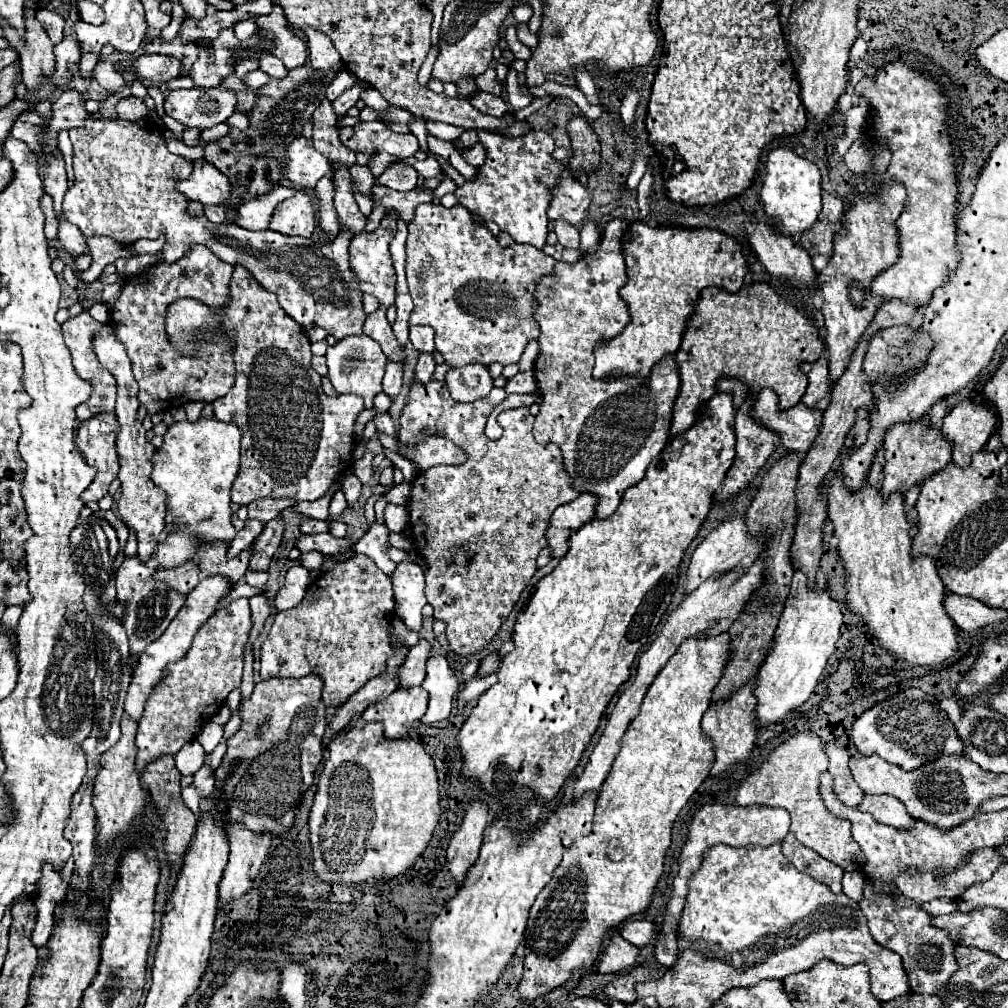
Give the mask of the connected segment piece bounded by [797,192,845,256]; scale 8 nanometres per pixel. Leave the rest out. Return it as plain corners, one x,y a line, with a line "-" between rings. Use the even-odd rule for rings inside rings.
823,192
823,210
815,226
811,226
801,236
797,236
799,246
803,246
811,256
833,254
833,238
841,230
843,210
845,210
843,200
839,196

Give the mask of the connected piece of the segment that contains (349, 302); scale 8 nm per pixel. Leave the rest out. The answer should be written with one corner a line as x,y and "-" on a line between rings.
89,116
85,122
85,128
75,128
69,132
71,144
73,144
73,170
75,170
75,184
67,190
63,200
63,216
75,224
85,236
107,236
113,238
125,246
131,246
139,238
159,238
159,232
165,228
167,242
161,250
161,260
175,262
191,244
205,244
213,250
215,256
229,264
239,264
251,272
251,276
269,292
277,294
281,308
303,328
321,326
327,334
335,336
337,340
351,336
351,334
363,334
363,322
367,314
363,312
359,282
355,282
355,274
351,274
349,268
349,242
353,238
351,230
347,226
341,228
339,238
331,242
331,246
315,242
311,238
287,238
283,234
273,234
271,230
263,232
251,232
245,228
239,228
235,224
223,224
215,226
213,222
207,222
205,216
191,218
187,214
187,196
179,194
175,190
175,182
189,178
193,164
187,162
181,156
175,156
167,150
165,138
161,136
159,124
149,122
147,118
141,122
127,122
121,118
95,118

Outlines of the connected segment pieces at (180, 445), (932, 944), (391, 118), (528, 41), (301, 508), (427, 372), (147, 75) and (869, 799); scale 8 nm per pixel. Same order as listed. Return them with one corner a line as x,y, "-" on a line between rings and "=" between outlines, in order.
199,416
195,422
183,420
167,428
163,446
153,456
151,480
167,494
167,520
173,520
175,530
155,548
153,558
159,568
167,570
191,560
203,542
231,542
235,538
237,530
231,524
229,490
239,470
239,440
241,430
217,418
=
867,878
859,910
867,918
867,926
873,940
903,958
903,968
909,976
911,992
935,994
947,984
947,980
955,972
955,942
949,938
947,930
941,930
931,924
931,916
921,908
921,904
905,898
893,882
=
389,106
387,112
385,112
385,118
383,122
391,122
391,124
407,124
411,121
411,114
407,110
399,110
399,108
393,108
=
518,24
517,26
517,37
530,49
535,48
538,45
538,38
535,34
532,34
527,24
=
347,472
343,473
341,477
335,479
335,482
325,496
313,502
298,502
293,506
293,508
295,508
295,510
297,510
298,512
301,512
302,514
310,516
314,519
327,520
331,499
333,497
333,494
340,489
345,475
347,475
=
421,354
419,356
419,362
417,362
417,368
415,368
415,380
417,382
429,382
433,372
435,372
435,358
433,354
=
141,54
131,60
131,76
139,80
153,80
153,84
165,84
173,78
179,78
183,72
183,64
171,56
159,54
=
865,794
857,808
861,812
869,812
877,822
889,824
889,826
899,828
899,830
903,830
915,822
915,818
909,818
905,806
897,798
891,798
891,796

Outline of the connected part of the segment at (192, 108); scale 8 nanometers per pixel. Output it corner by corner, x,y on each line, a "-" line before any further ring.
223,86
173,90
165,98
165,114
185,124
185,128
207,130
215,124
227,122
235,112
235,104
235,92

